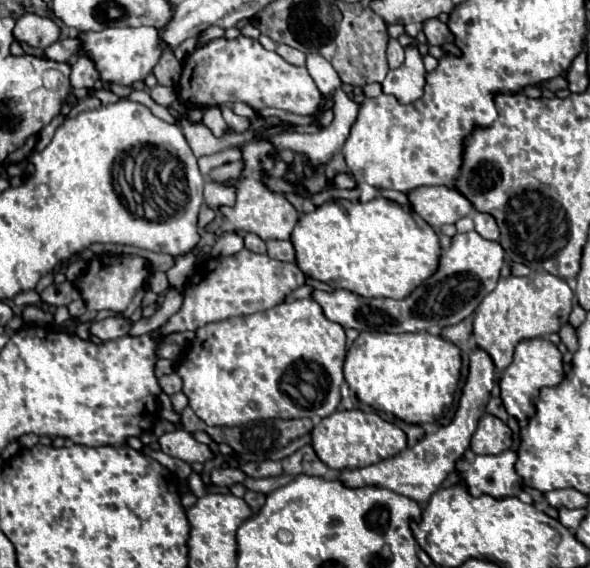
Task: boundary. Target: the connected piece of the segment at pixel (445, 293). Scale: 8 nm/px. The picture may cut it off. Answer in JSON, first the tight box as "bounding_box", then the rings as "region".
{"bounding_box":[312,231,504,333],"region":[[[468,231],[452,237],[452,245],[440,255],[436,273],[416,287],[406,299],[362,299],[346,289],[336,289],[332,293],[314,291],[312,299],[320,303],[330,321],[340,323],[344,329],[352,327],[358,331],[386,333],[434,331],[436,327],[450,327],[470,317],[480,301],[494,289],[494,285],[498,285],[502,263],[504,249],[498,241],[486,241],[476,231]]]}

